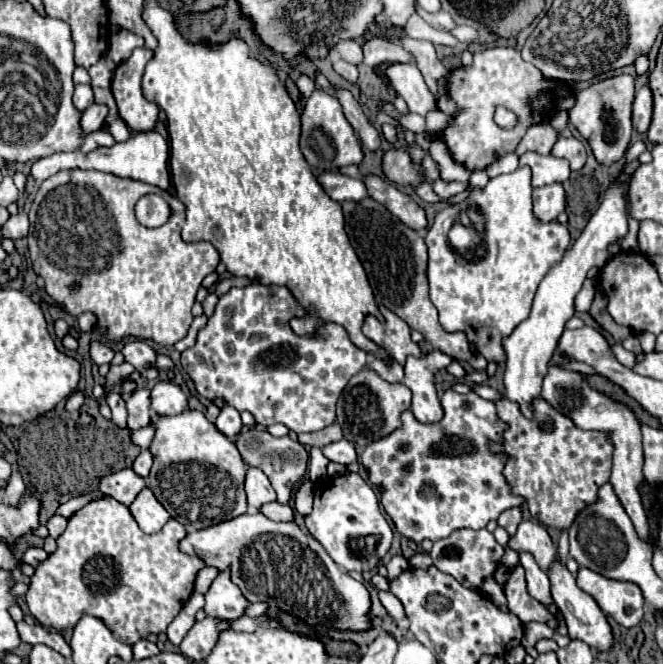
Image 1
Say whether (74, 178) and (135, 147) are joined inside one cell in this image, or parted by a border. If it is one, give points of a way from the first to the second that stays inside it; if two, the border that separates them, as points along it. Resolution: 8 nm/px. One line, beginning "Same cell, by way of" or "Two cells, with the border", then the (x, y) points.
Two cells, with the border (39, 185), (45, 179), (52, 177), (55, 173), (62, 170), (96, 169), (115, 177), (134, 179), (154, 185), (159, 189), (167, 190)

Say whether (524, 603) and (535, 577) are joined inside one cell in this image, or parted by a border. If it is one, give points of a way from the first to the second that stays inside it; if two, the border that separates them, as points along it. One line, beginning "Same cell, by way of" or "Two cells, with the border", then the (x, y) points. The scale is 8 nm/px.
Two cells, with the border (520, 566), (523, 566), (526, 573), (529, 595), (543, 603), (551, 614), (551, 619), (547, 621), (547, 624)

